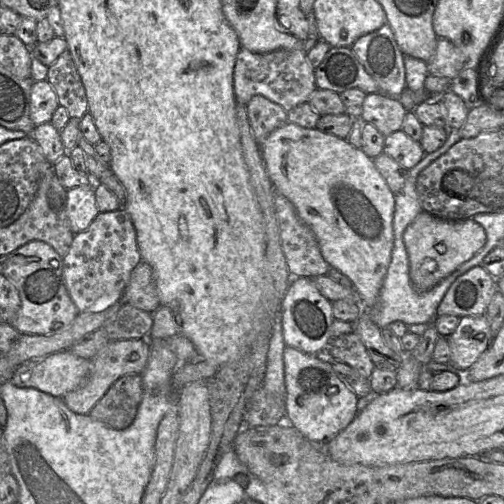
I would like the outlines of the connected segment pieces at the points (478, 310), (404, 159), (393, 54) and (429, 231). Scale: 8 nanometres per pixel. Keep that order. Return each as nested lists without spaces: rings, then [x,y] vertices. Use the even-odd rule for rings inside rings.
[[[476,266],[460,275],[441,301],[437,315],[484,315],[493,297],[499,291],[497,281],[482,266]]]
[[[399,130],[385,137],[383,153],[410,170],[422,160],[426,152],[420,142]]]
[[[388,23],[358,38],[351,49],[365,70],[377,82],[380,92],[399,98],[406,88],[404,54]]]
[[[422,211],[405,229],[404,243],[409,257],[412,285],[417,292],[424,293],[475,256],[486,243],[486,232],[472,218],[445,220]]]

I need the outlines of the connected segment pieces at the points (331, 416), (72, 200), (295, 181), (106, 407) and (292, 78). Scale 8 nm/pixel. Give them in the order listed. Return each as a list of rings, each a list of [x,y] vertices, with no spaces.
[[[286,346],[283,352],[286,385],[286,422],[313,444],[325,445],[358,414],[359,397],[335,373],[329,358]]]
[[[95,185],[67,189],[67,216],[74,234],[86,230],[99,212]]]
[[[287,122],[273,131],[264,143],[260,145],[260,151],[265,164],[265,169],[274,189],[285,196],[293,204],[299,218],[312,229],[325,261],[331,266],[331,268],[339,270],[351,280],[358,297],[358,302],[363,308],[367,309],[374,307],[378,301],[380,290],[391,263],[394,245],[393,219],[395,209],[395,194],[390,190],[385,179],[379,173],[374,164],[374,159],[368,157],[361,148],[355,148],[347,141],[347,139],[341,139],[332,134],[324,133],[317,128],[304,128],[291,122]]]
[[[137,374],[123,376],[112,384],[89,415],[114,429],[126,429],[136,417],[142,395],[141,376]]]
[[[241,47],[234,67],[233,88],[237,103],[246,106],[253,96],[261,95],[288,112],[302,103],[308,103],[317,89],[315,68],[309,63],[307,52],[303,49],[255,53]]]

